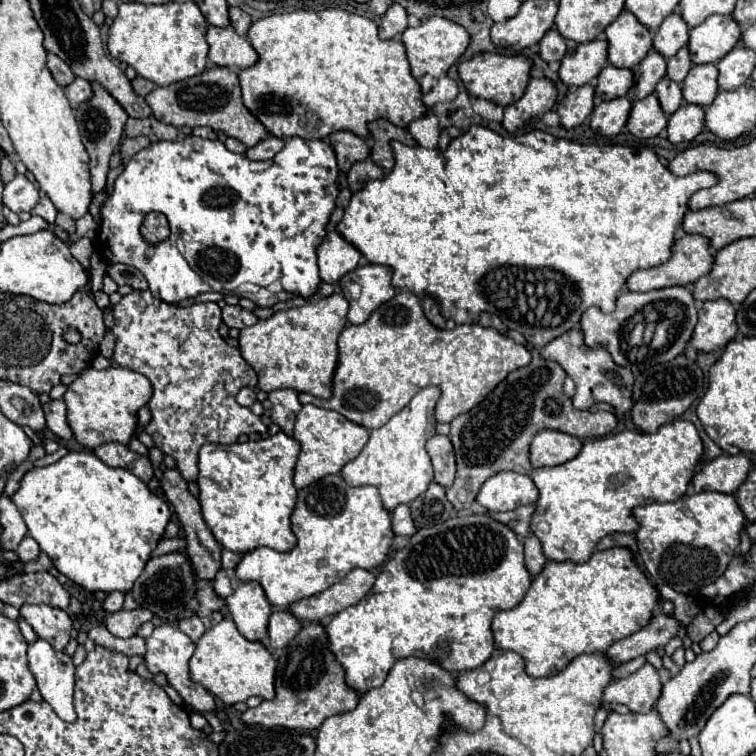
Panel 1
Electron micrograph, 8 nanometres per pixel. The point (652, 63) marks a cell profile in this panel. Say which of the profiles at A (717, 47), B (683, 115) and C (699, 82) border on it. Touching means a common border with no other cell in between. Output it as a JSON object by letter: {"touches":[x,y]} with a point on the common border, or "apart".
{"A":"apart","B":"apart","C":"apart"}

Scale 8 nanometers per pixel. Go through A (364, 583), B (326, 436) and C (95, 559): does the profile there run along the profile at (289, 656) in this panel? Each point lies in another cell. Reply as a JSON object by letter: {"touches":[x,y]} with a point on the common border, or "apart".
{"A":{"touches":[313,621]},"B":"apart","C":"apart"}

